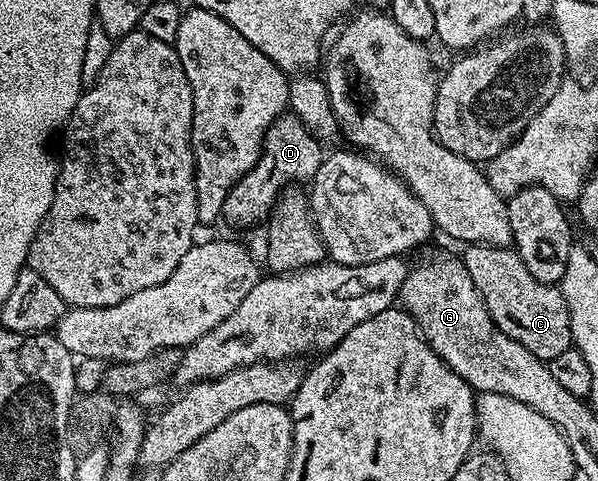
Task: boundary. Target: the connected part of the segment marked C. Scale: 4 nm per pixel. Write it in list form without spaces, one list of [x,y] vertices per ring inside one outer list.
[[[476,244],[464,251],[464,267],[500,331],[547,363],[573,346],[571,315],[561,288],[536,280],[509,246]]]

